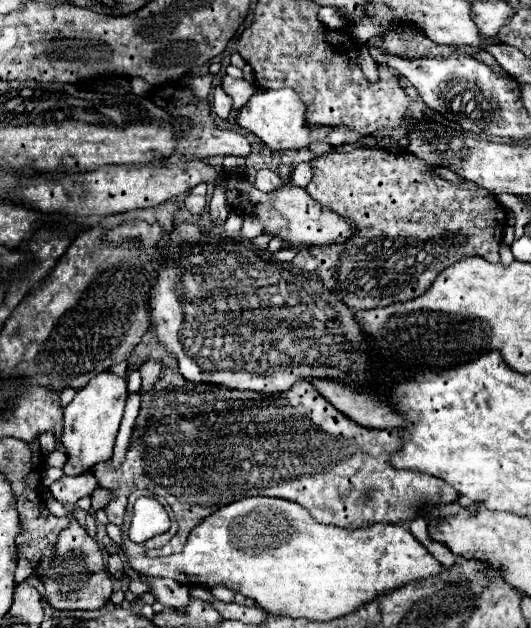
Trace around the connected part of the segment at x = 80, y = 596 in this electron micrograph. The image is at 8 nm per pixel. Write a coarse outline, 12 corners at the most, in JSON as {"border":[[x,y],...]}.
{"border":[[72,518],[44,574],[58,610],[98,610],[112,576],[94,538]]}

